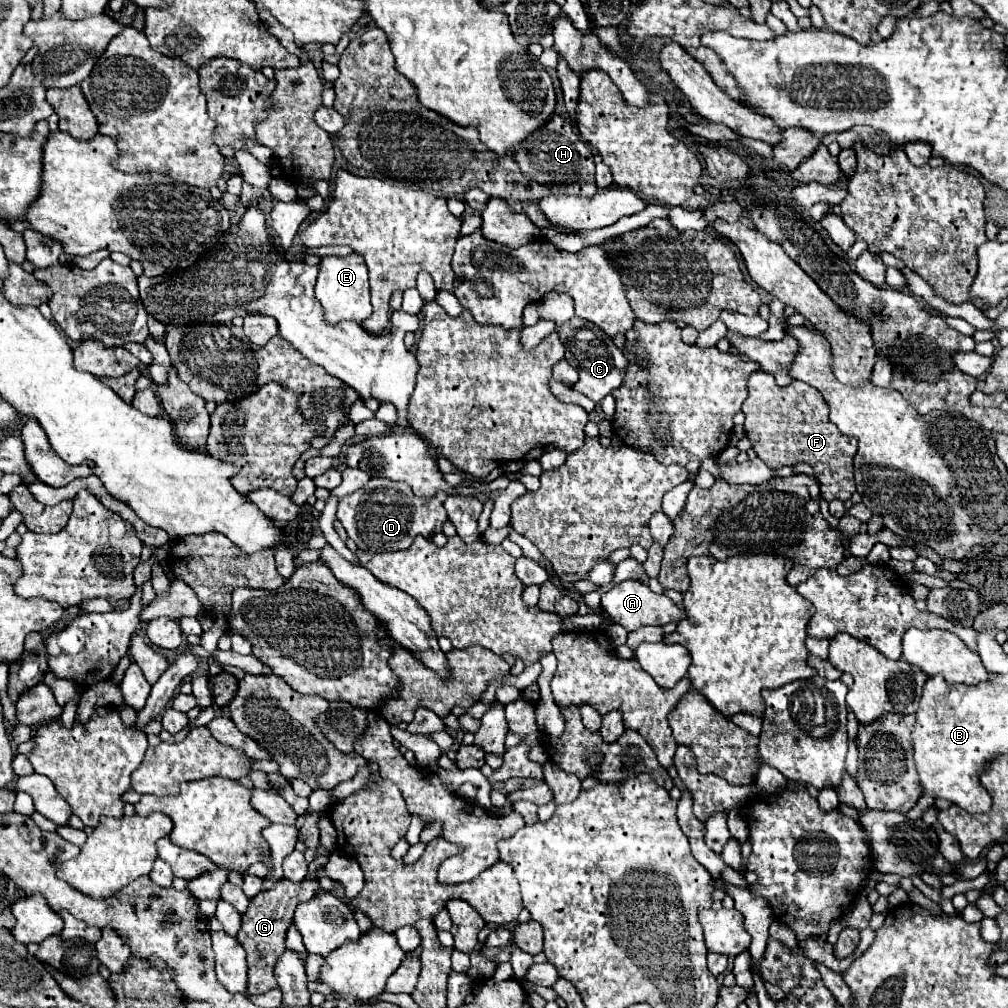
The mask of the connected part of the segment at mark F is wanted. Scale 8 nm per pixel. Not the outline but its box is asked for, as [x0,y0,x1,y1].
[743,371,857,501]

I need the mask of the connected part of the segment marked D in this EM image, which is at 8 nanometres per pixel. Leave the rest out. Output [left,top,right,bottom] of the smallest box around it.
[337,477,447,551]

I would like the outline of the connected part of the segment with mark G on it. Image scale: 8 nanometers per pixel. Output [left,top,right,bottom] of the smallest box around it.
[237,873,319,995]

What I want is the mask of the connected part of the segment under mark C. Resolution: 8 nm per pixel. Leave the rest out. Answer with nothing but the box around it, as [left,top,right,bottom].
[555,315,627,403]

